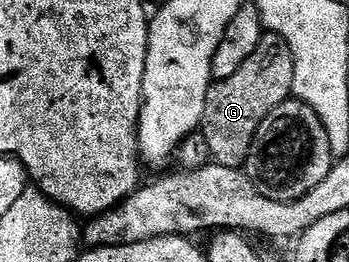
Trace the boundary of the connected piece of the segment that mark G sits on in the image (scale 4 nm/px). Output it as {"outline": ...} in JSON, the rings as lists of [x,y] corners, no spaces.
{"outline":[[[266,31],[260,39],[260,47],[252,51],[252,55],[236,75],[228,75],[228,79],[214,81],[211,84],[204,115],[200,126],[200,136],[208,143],[210,161],[216,165],[242,169],[248,159],[248,151],[252,147],[252,139],[280,103],[291,100],[294,91],[294,60],[292,47],[280,39],[280,35]]]}

